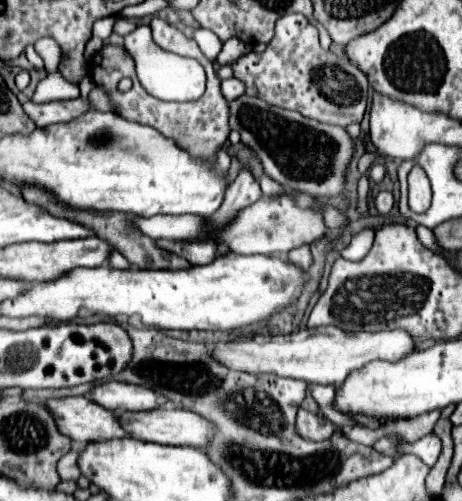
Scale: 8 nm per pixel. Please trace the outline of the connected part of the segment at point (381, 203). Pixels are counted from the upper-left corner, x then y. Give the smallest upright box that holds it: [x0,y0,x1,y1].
[376,192,394,214]

